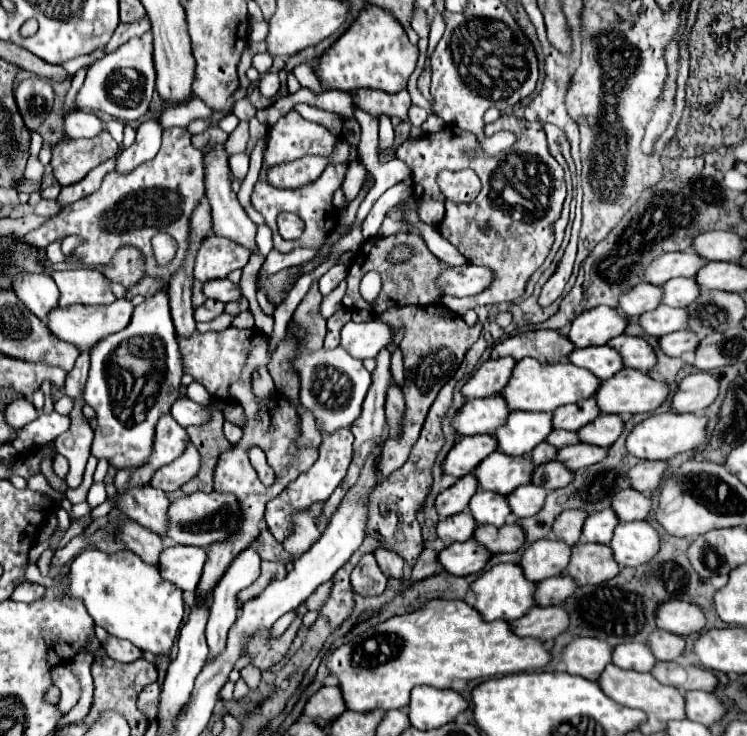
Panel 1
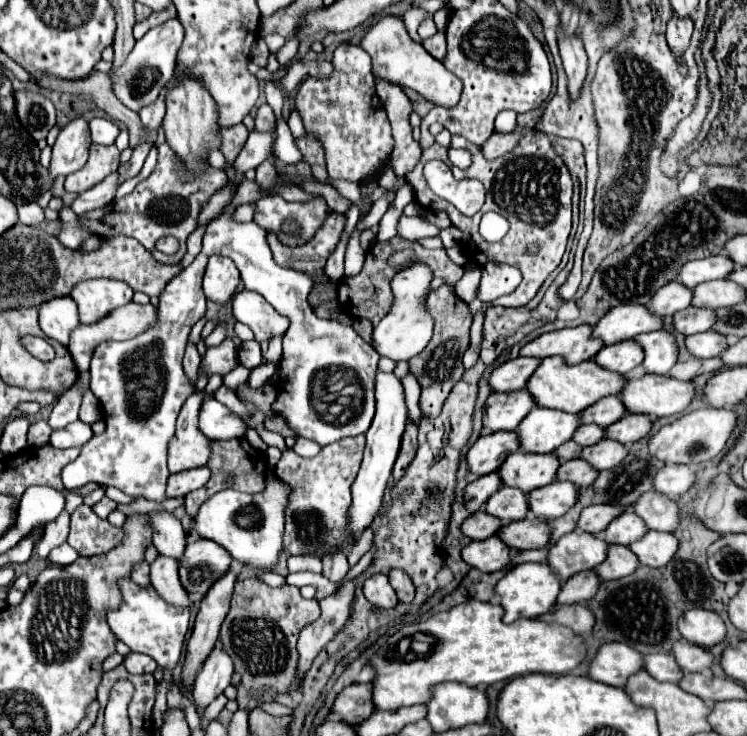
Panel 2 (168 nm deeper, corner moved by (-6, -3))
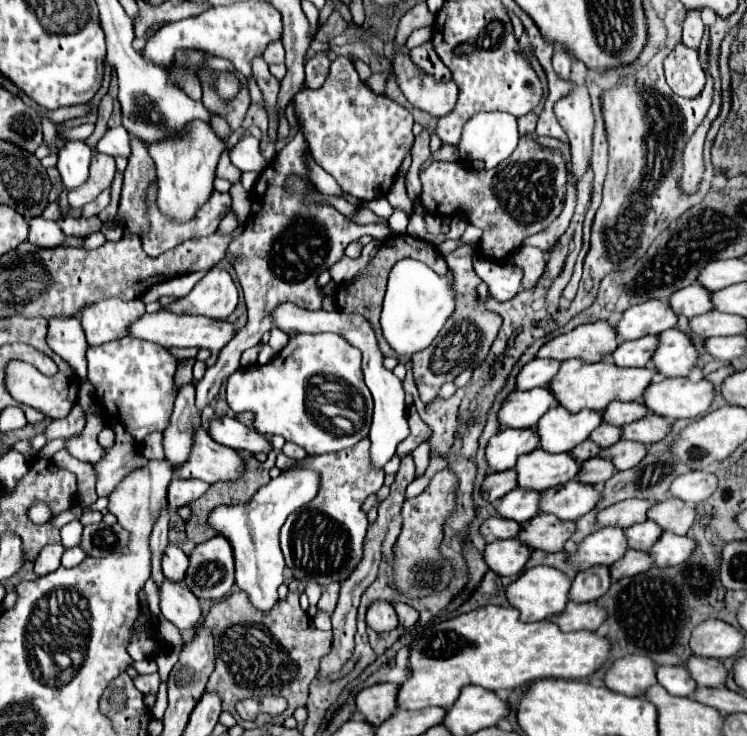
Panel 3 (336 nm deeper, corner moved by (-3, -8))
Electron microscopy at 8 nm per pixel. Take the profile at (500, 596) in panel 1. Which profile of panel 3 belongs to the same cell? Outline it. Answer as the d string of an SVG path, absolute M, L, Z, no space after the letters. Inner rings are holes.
M533 567L527 569L517 581L513 581L507 587L507 599L513 607L521 611L521 619L529 623L529 621L541 621L559 615L569 603L569 589L571 589L571 581L563 571L553 567Z

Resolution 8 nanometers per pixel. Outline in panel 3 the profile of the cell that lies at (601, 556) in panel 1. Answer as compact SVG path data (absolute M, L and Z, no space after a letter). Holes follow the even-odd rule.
M629 549L623 559L619 559L617 563L611 565L611 577L617 581L617 579L623 579L623 577L633 577L633 575L645 573L651 567L653 567L651 555L647 555L645 551Z

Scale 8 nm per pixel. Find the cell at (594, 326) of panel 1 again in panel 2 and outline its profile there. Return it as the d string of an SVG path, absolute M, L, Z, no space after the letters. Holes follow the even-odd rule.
M622 304L612 308L598 320L592 330L592 338L600 338L604 344L616 344L630 340L642 332L654 332L662 328L662 320L648 312L646 306L640 304Z

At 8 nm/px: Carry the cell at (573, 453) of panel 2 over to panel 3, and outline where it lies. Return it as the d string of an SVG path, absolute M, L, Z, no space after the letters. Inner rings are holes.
M583 441L581 445L577 445L573 451L571 451L571 455L577 459L577 461L587 461L587 459L591 459L591 457L595 457L595 455L599 455L601 453L601 447L599 445L595 445L593 441Z

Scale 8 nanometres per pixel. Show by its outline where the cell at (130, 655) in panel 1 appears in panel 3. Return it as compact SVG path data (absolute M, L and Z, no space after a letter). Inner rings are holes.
M157 673L155 675L137 675L135 677L135 687L145 695L149 695L149 693L155 695L157 689L159 689L159 683L161 683L161 679L159 679Z

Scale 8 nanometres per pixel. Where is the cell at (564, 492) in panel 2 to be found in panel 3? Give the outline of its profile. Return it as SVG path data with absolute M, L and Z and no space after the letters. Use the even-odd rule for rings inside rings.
M569 481L565 485L541 493L541 511L553 513L563 521L577 521L601 501L601 491L595 485Z

